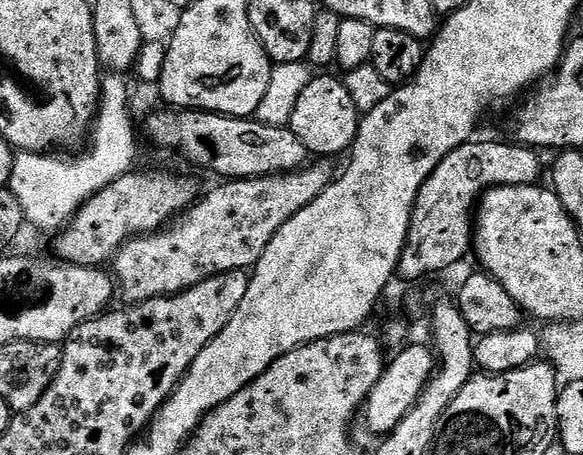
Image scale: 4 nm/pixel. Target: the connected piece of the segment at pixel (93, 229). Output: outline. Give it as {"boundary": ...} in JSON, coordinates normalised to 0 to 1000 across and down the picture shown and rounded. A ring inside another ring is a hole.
{"boundary":[[[220,380],[196,396],[182,413],[175,413],[160,435],[148,440],[137,462],[130,466],[106,505],[94,516],[94,565],[106,576],[125,576],[136,585],[170,585],[190,578],[199,556],[225,523],[244,514],[264,514],[269,505],[280,505],[304,475],[316,468],[326,453],[334,453],[345,433],[346,418],[336,411],[329,391],[312,391],[305,382],[237,382]]]}

